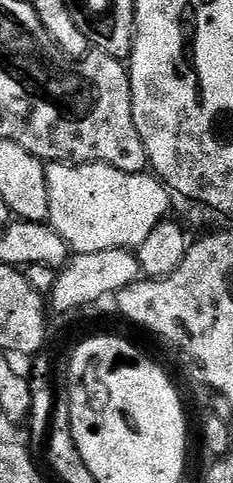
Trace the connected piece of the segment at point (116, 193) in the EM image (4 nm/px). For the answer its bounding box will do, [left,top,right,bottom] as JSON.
[45,164,168,253]

